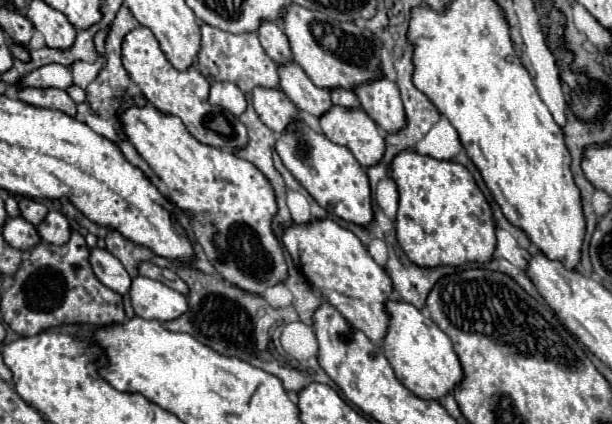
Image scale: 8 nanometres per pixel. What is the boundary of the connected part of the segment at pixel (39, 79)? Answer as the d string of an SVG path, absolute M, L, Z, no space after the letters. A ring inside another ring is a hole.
M61 64L41 66L21 80L21 86L33 86L33 88L63 88L63 90L67 90L73 84L75 82L71 76L71 68L61 66Z

